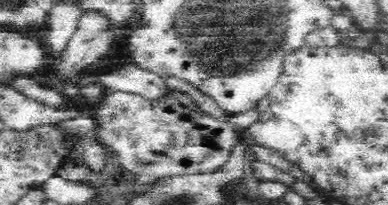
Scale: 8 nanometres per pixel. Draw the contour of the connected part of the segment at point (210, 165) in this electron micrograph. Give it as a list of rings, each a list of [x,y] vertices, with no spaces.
[[[111,91],[101,98],[94,112],[98,113],[102,120],[102,127],[94,132],[94,136],[116,150],[123,171],[128,176],[132,173],[134,183],[142,189],[146,189],[160,179],[198,173],[208,174],[219,170],[229,158],[237,135],[227,122],[216,120],[204,113],[191,111],[174,98],[150,103],[138,95]]]

